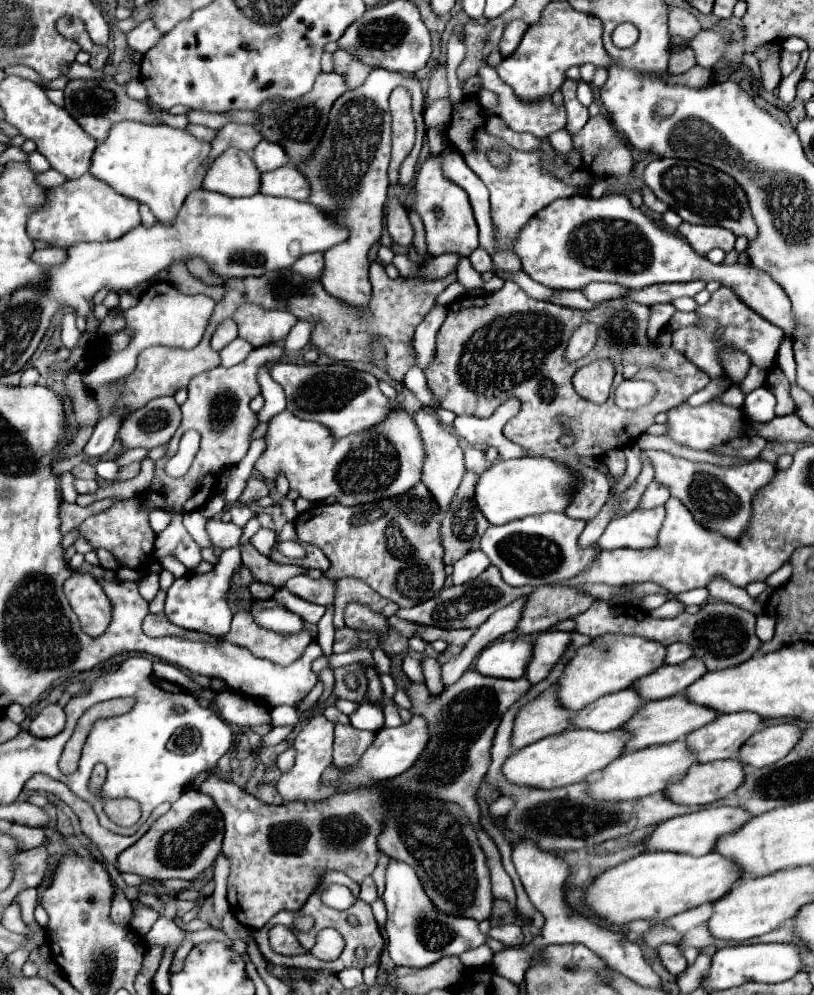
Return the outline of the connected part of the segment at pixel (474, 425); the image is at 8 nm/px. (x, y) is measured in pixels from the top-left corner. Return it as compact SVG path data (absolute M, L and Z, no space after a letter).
M507 400L497 408L497 412L491 418L475 418L475 416L457 416L453 422L453 430L465 438L469 444L481 444L481 446L493 446L497 448L501 460L509 458L521 458L526 456L526 451L519 445L513 444L503 436L503 426L513 414L519 412L517 400Z

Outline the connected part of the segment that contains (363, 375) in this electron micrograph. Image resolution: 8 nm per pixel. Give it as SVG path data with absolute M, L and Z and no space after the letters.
M277 362L269 368L271 378L279 382L287 394L287 410L301 420L313 420L325 424L333 438L343 438L355 432L375 428L379 422L389 418L393 404L379 390L379 380L369 372L359 372L343 364L283 364Z

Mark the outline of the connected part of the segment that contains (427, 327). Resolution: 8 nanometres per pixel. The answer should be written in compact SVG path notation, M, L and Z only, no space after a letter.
M435 304L415 330L415 352L419 368L425 368L435 356L435 336L447 316L447 306Z

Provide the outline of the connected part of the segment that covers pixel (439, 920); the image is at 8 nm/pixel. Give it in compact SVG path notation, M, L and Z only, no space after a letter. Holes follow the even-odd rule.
M397 860L389 862L383 902L387 906L387 924L385 924L387 950L397 966L427 968L433 962L445 958L447 954L461 954L485 942L485 936L477 928L479 922L461 916L445 916L437 912L433 904L429 904L429 898L425 896L421 882L417 880L417 874L413 872L413 868L409 868L409 864L401 864ZM431 922L441 926L439 932L425 932L425 924Z

